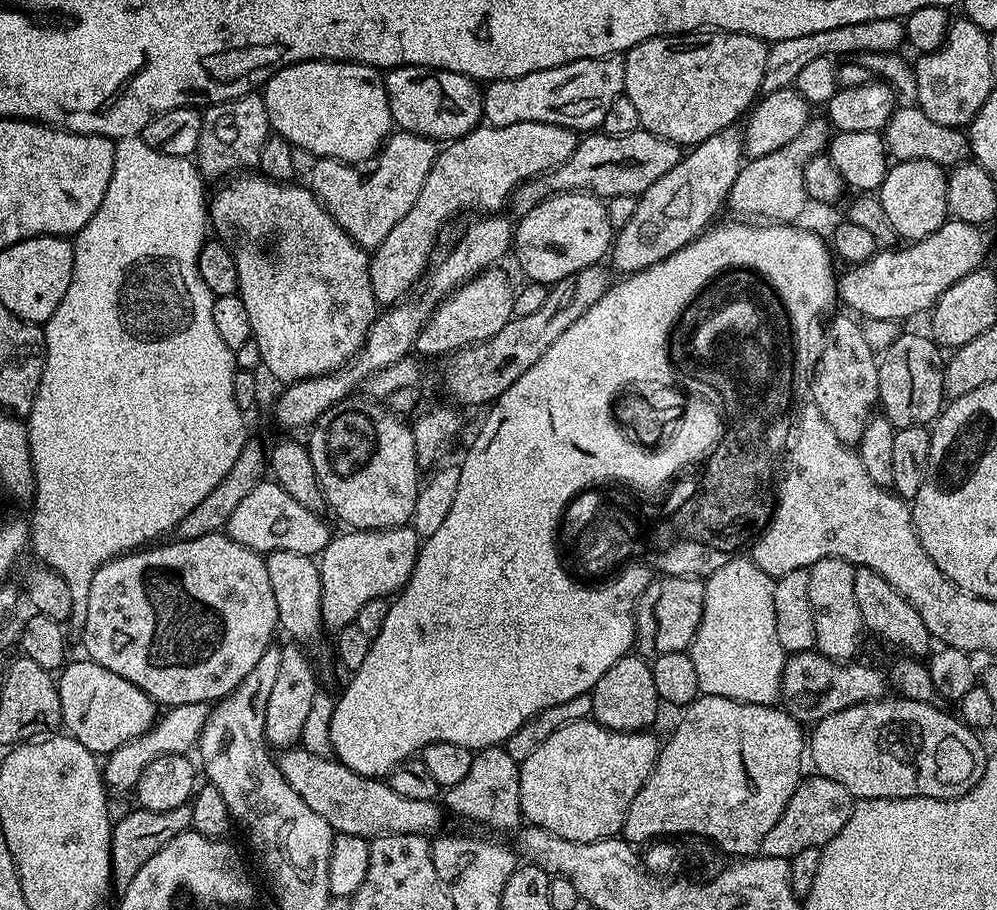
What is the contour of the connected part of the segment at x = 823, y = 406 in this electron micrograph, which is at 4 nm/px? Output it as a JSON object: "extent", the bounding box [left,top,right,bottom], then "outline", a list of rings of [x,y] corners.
{"extent":[810,315,878,446],"outline":[[[851,315],[835,316],[824,332],[824,345],[821,348],[819,345],[811,370],[810,400],[840,442],[856,446],[878,408],[878,356],[867,341],[859,319]]]}

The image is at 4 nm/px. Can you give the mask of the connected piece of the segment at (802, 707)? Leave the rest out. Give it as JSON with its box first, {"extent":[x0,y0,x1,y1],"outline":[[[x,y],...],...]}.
{"extent":[780,650,890,726],"outline":[[[815,650],[789,655],[780,679],[780,700],[788,715],[799,720],[801,725],[812,726],[838,710],[885,699],[887,692],[884,691],[890,688],[885,673],[868,664],[856,663],[831,660]]]}

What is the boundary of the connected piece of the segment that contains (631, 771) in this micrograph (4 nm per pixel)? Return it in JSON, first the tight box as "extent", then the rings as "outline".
{"extent":[520,718,661,842],"outline":[[[592,718],[575,720],[558,730],[554,730],[554,734],[550,734],[550,738],[546,738],[546,742],[542,742],[542,746],[538,746],[538,750],[534,750],[534,754],[530,754],[530,758],[526,758],[520,764],[520,810],[523,819],[529,825],[545,828],[550,834],[554,834],[558,838],[566,838],[570,842],[594,842],[595,840],[607,840],[615,837],[623,829],[624,819],[630,810],[630,802],[634,802],[638,790],[642,790],[646,778],[650,778],[650,774],[656,765],[656,759],[660,756],[661,741],[659,739],[656,741],[651,736],[652,734],[648,730],[643,732],[616,732],[612,728],[603,728]]]}

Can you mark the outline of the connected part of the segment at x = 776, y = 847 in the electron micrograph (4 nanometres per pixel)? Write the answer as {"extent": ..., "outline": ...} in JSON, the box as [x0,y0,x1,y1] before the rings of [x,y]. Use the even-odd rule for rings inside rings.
{"extent":[760,774,854,860],"outline":[[[819,774],[801,779],[800,785],[790,794],[790,802],[786,802],[786,810],[782,810],[782,818],[774,822],[774,830],[766,834],[760,852],[765,856],[791,860],[794,854],[802,854],[802,850],[823,848],[846,826],[852,813],[854,798],[846,790],[846,786],[838,786],[830,778]]]}

